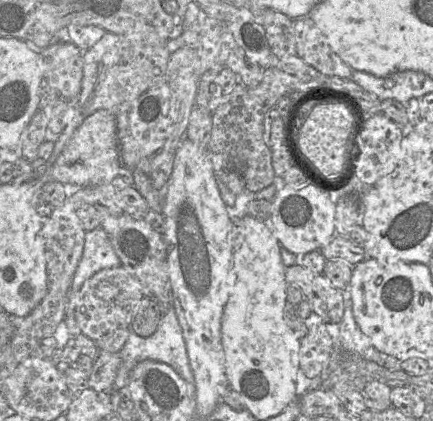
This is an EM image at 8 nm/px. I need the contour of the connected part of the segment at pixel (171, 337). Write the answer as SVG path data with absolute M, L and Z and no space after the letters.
M169 276L165 292L168 297L169 310L163 315L157 330L149 337L141 337L131 330L125 345L120 351L122 360L111 389L112 391L120 391L122 388L127 387L131 371L138 363L145 360L159 361L172 366L188 384L194 387L194 376L189 363L182 328L179 324L175 308L172 305L172 290Z

